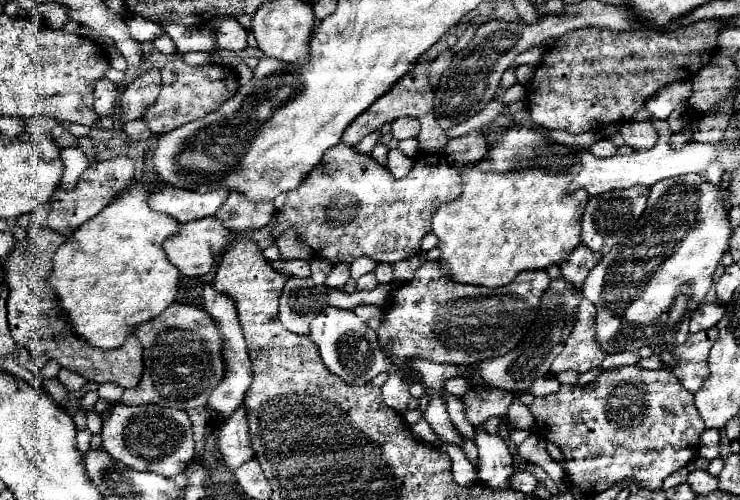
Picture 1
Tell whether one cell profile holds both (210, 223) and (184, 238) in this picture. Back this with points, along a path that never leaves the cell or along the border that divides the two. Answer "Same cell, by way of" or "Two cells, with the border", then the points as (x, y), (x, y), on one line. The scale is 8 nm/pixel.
Same cell, by way of (198, 230)

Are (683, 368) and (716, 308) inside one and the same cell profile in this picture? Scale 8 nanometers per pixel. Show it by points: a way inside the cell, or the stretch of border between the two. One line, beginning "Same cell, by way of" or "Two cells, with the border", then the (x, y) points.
Two cells, with the border (689, 333), (695, 334), (696, 332), (707, 330), (708, 328), (716, 327)

